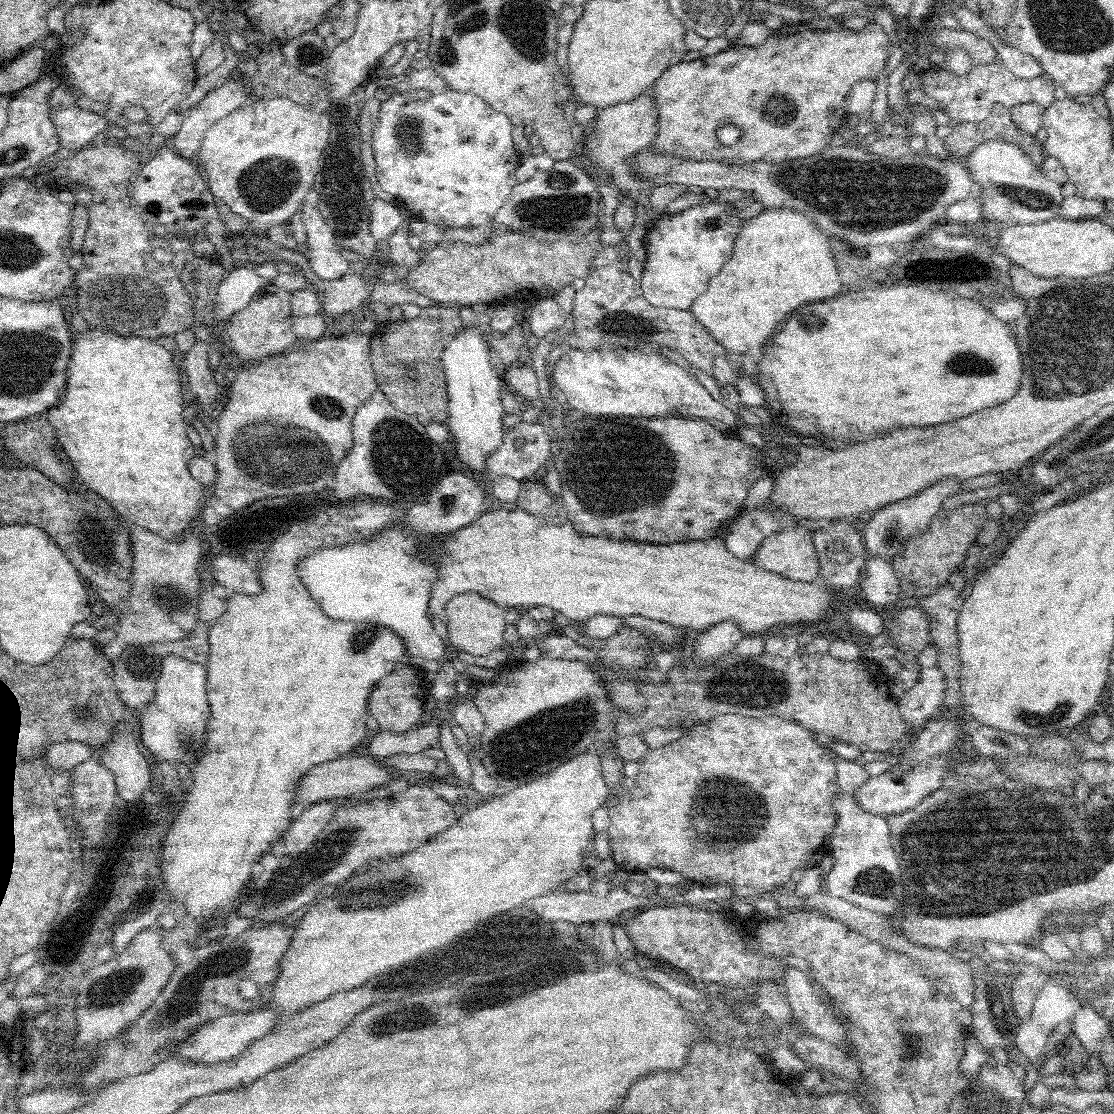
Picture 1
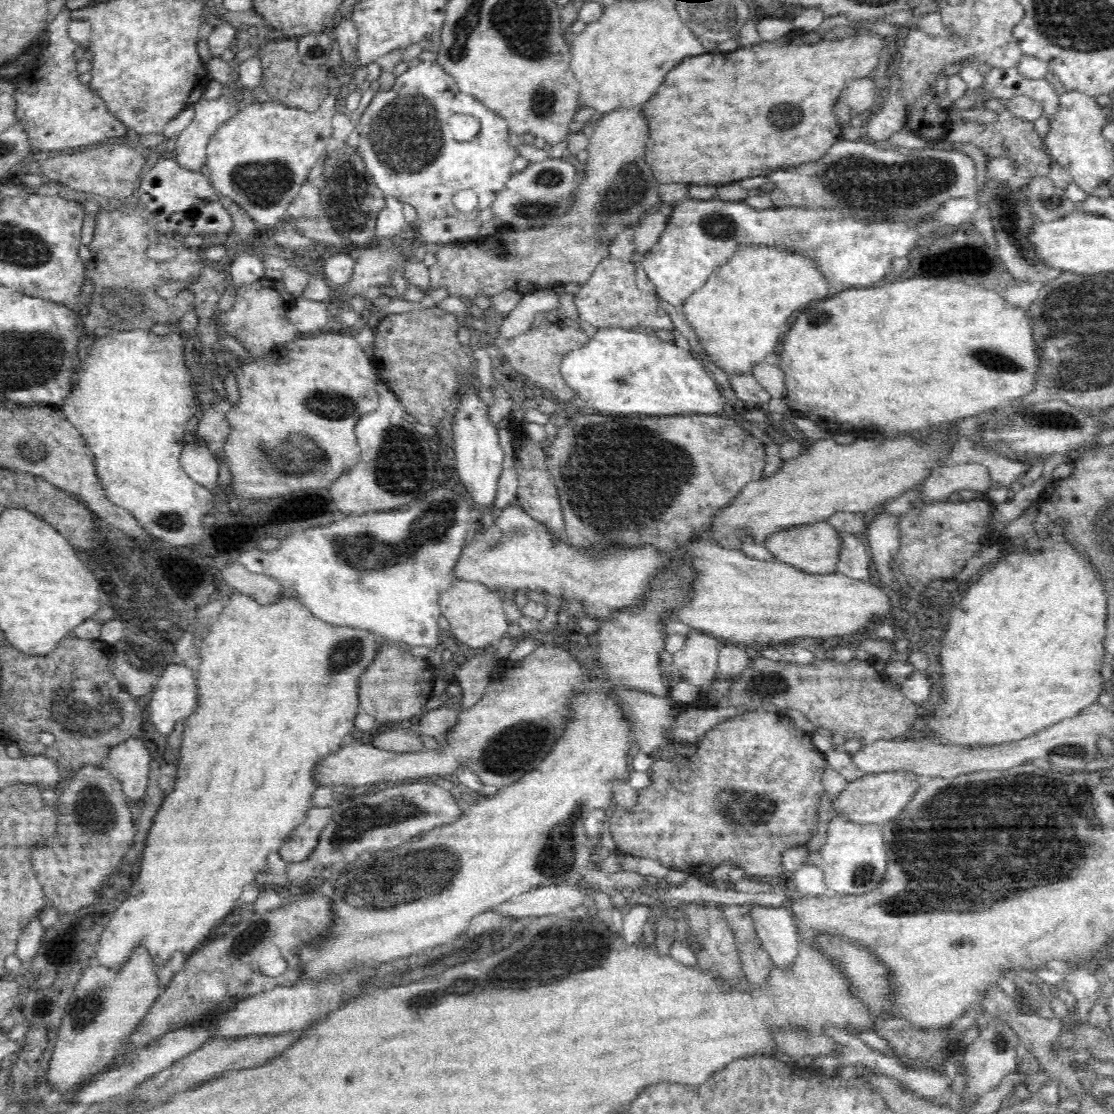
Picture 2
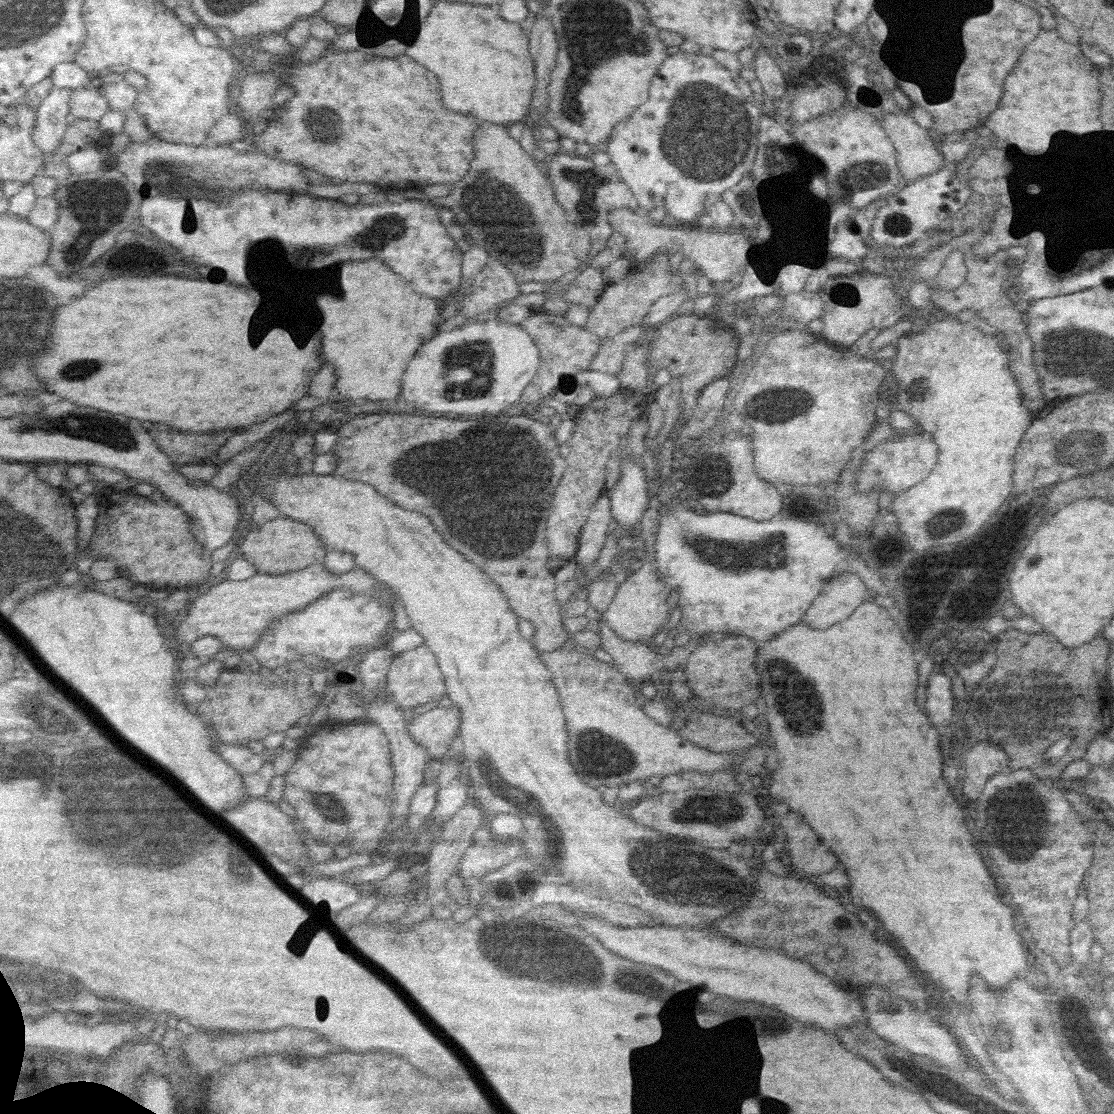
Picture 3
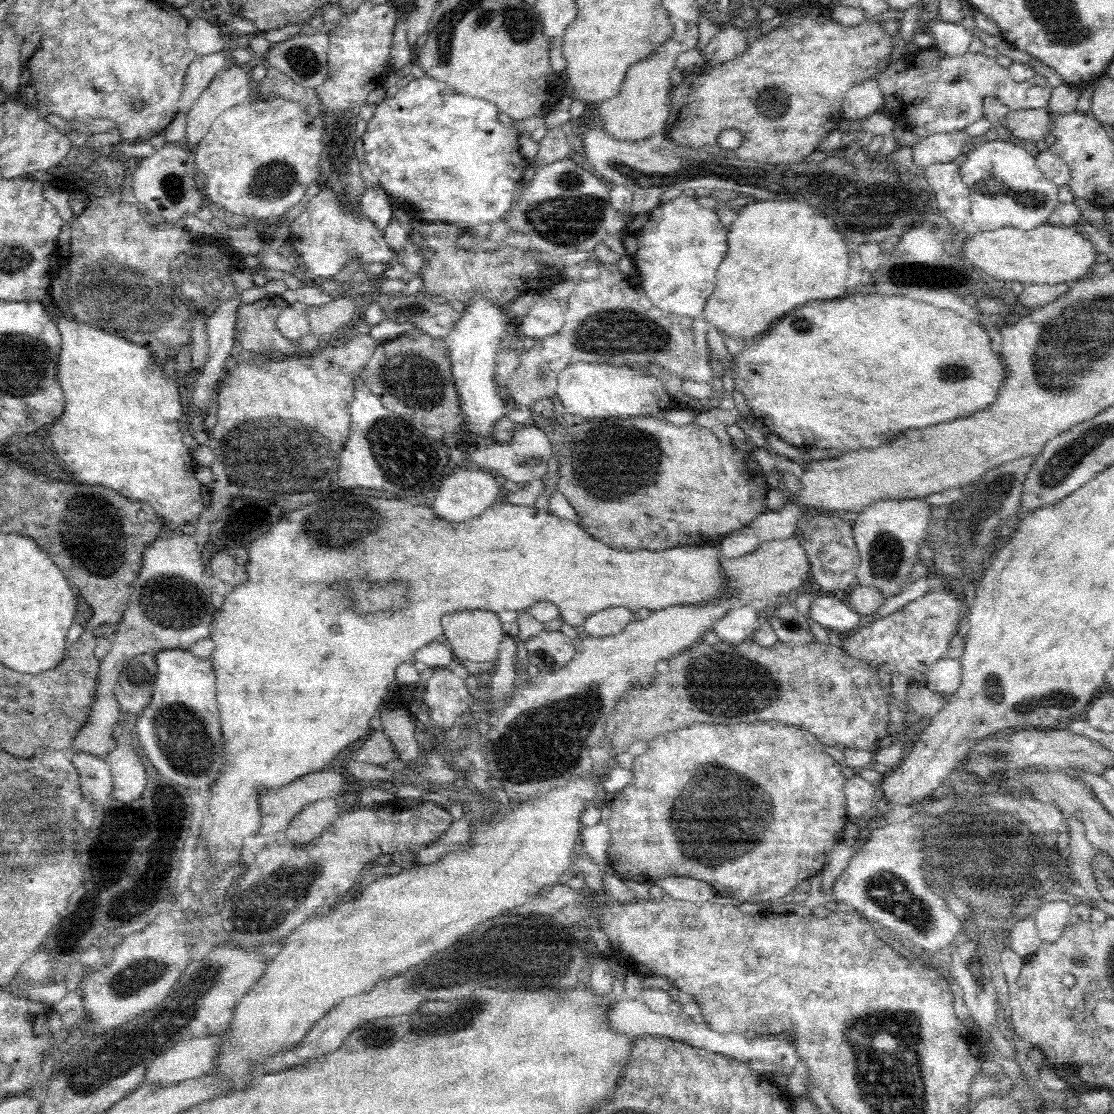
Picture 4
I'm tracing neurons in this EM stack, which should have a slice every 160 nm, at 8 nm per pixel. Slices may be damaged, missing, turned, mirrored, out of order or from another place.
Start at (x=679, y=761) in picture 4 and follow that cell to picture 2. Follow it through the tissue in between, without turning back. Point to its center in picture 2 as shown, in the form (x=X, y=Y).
(x=751, y=788)

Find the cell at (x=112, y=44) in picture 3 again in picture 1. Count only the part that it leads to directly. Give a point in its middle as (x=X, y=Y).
(x=1004, y=5)

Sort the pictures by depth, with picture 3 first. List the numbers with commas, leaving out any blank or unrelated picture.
3, 2, 1, 4

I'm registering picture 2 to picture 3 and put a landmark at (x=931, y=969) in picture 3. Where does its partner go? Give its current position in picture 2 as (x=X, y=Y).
(x=178, y=965)

